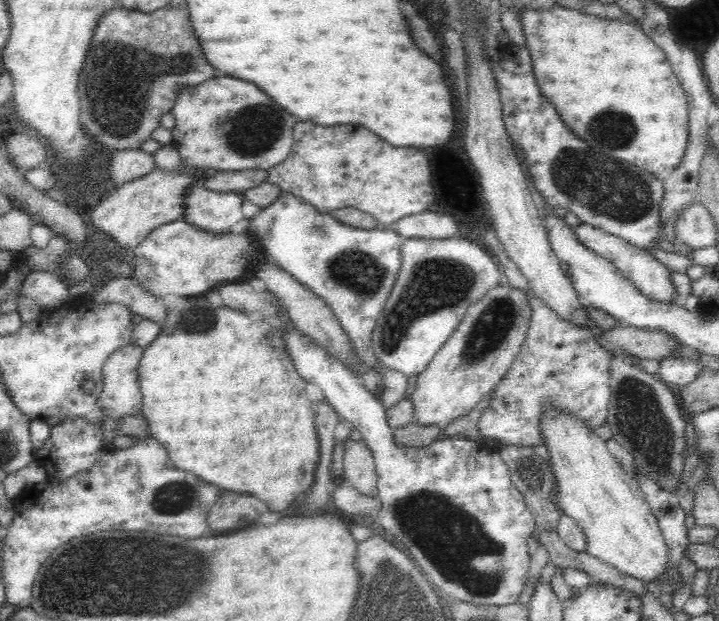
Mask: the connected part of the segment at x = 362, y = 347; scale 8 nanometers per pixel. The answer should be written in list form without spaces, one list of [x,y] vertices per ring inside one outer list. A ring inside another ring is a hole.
[[[285,192],[274,205],[250,219],[248,229],[260,237],[260,248],[266,257],[272,257],[332,307],[360,359],[382,370],[369,346],[370,336],[400,274],[405,238],[394,229],[360,230],[346,226],[330,213],[322,214]]]

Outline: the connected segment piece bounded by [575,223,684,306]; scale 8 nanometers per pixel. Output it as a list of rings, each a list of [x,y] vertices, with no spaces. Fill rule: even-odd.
[[[582,223],[575,228],[578,239],[586,245],[590,250],[598,253],[598,255],[612,261],[614,266],[628,279],[638,290],[640,294],[654,302],[669,304],[669,306],[684,304],[681,294],[678,293],[674,279],[672,279],[672,271],[668,270],[660,260],[656,260],[651,253],[643,248],[638,248],[633,244],[626,242],[622,238],[608,234],[600,227],[592,226],[588,223]]]

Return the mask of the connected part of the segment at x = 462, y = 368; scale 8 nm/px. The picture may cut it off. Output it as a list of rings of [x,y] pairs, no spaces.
[[[504,281],[489,288],[477,301],[472,301],[446,343],[424,372],[417,375],[412,395],[415,422],[446,428],[454,418],[466,414],[508,372],[526,341],[530,318],[530,295]]]

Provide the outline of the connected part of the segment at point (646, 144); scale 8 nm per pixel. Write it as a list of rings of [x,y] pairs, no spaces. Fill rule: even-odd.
[[[564,6],[548,10],[524,9],[520,13],[520,23],[528,39],[526,48],[533,57],[535,77],[542,93],[554,102],[565,124],[579,138],[584,138],[592,150],[642,167],[663,180],[678,168],[689,144],[689,101],[666,54],[639,26],[584,14]],[[622,134],[630,134],[628,146],[624,148]]]

